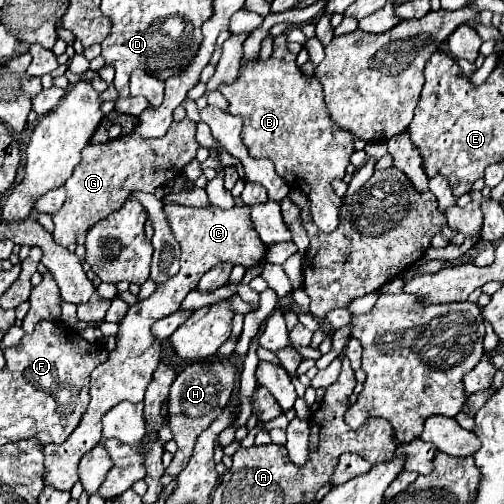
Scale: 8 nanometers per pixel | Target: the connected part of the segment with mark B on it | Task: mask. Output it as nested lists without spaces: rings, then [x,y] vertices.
[[[278,35],[274,39],[274,51],[266,61],[258,57],[246,61],[246,65],[240,67],[238,79],[230,85],[222,85],[218,91],[228,101],[228,113],[244,119],[242,141],[248,147],[250,157],[270,159],[276,167],[276,173],[286,183],[290,183],[292,189],[302,191],[310,199],[312,221],[318,225],[318,229],[322,229],[324,233],[334,231],[338,227],[338,209],[342,199],[332,191],[332,181],[344,179],[346,167],[350,165],[350,155],[354,153],[354,135],[342,131],[340,127],[334,127],[324,102],[322,85],[318,83],[318,79],[308,77],[300,71],[300,67],[296,65],[296,55],[286,47],[286,35]]]

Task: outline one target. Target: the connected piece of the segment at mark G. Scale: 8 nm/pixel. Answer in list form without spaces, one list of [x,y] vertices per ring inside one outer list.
[[[184,117],[182,121],[174,121],[168,129],[168,133],[160,139],[142,139],[140,135],[126,135],[126,137],[118,137],[112,139],[108,143],[90,143],[84,151],[82,151],[82,161],[80,165],[74,169],[72,177],[64,183],[66,189],[66,203],[62,205],[62,209],[58,213],[52,215],[54,219],[54,241],[68,247],[70,243],[76,241],[76,237],[84,231],[88,231],[96,221],[108,217],[110,213],[118,211],[124,201],[128,199],[130,191],[146,191],[146,193],[154,193],[156,187],[162,187],[166,181],[176,179],[182,175],[182,169],[196,157],[196,149],[198,149],[198,141],[194,139],[196,133],[196,123],[190,121],[188,117]]]

